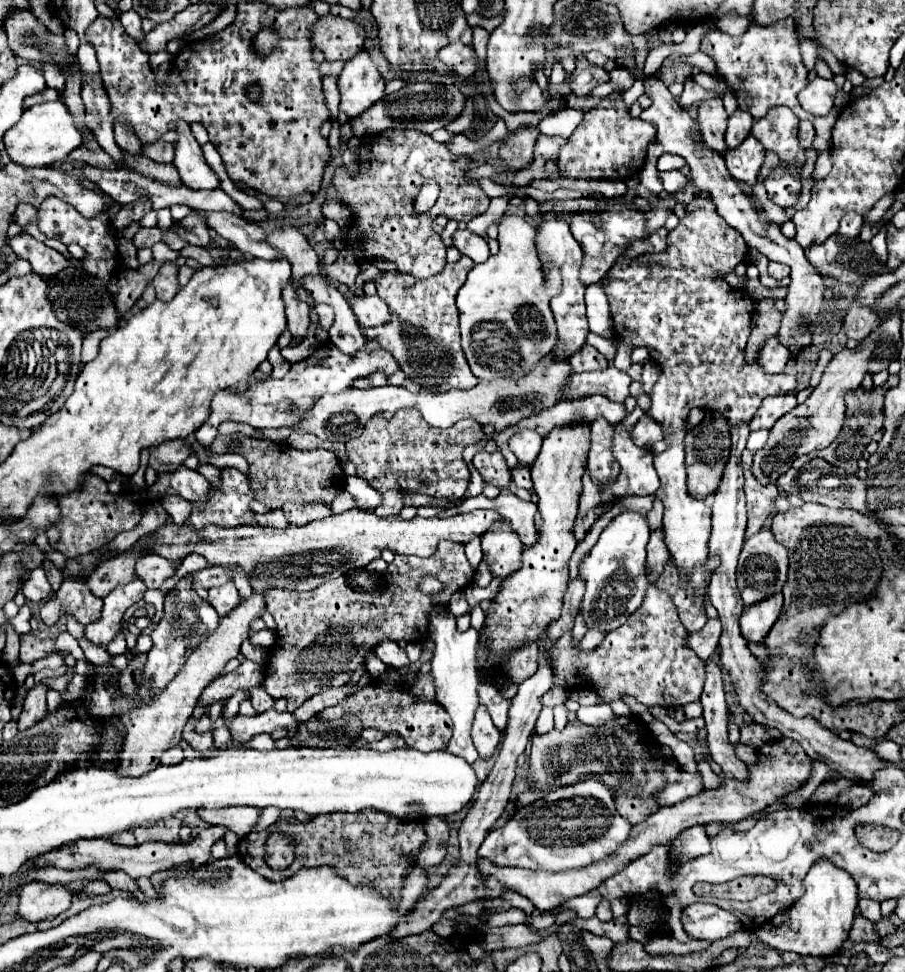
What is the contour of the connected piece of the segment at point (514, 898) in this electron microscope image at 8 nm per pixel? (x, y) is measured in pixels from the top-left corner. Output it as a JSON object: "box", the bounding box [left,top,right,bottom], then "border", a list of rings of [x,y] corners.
{"box":[503,891,535,915],"border":[[[507,891],[503,895],[503,898],[507,899],[513,907],[523,910],[527,915],[531,915],[531,913],[535,910],[531,901],[518,893]]]}

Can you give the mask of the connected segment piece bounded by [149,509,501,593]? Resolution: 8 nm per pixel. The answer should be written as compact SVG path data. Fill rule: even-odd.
M349 509L341 515L331 515L323 521L311 521L301 527L289 525L285 529L259 525L223 529L207 525L203 531L195 531L189 525L177 527L169 521L151 535L149 551L159 553L171 561L181 561L189 553L199 553L209 561L209 565L239 565L251 577L251 587L257 593L265 593L269 587L309 591L331 577L345 575L353 567L365 567L369 561L379 557L383 547L391 549L393 553L429 557L435 553L435 547L441 539L469 543L471 539L483 535L497 519L501 519L501 515L491 509L477 509L471 513L453 515L445 519L413 517L409 521L401 517L381 519L375 513L367 513L363 509Z

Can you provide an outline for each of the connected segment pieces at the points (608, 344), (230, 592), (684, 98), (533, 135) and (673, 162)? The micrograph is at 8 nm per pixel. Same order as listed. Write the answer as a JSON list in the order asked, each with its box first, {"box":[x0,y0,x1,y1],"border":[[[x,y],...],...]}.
[{"box":[586,333,617,362],"border":[[[589,333],[586,338],[586,343],[594,346],[601,354],[605,356],[605,358],[612,362],[614,360],[617,346],[613,340],[608,340],[594,333]]]},{"box":[209,581,241,617],"border":[[[227,581],[227,585],[211,587],[209,589],[209,603],[215,607],[219,617],[225,617],[231,609],[235,609],[235,605],[241,603],[241,597],[239,597],[235,583]]]},{"box":[679,81,718,109],"border":[[[688,81],[684,84],[684,90],[680,96],[679,104],[683,109],[687,109],[687,105],[697,104],[705,99],[717,97],[718,94],[711,90],[706,90],[693,81]]]},{"box":[499,127,539,171],"border":[[[519,127],[511,137],[499,143],[499,157],[505,159],[505,163],[513,171],[523,169],[533,159],[533,145],[537,137],[539,137],[537,127]]]},{"box":[657,155,685,171],"border":[[[661,155],[657,161],[657,169],[659,171],[673,171],[673,169],[681,169],[685,165],[683,157],[679,155]]]}]

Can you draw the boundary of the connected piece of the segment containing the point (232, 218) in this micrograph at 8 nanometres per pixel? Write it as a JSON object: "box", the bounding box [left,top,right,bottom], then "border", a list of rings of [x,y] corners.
{"box":[207,213,281,259],"border":[[[207,213],[207,225],[215,229],[221,237],[231,241],[239,251],[245,255],[261,257],[261,259],[273,259],[281,255],[279,251],[271,249],[265,243],[265,231],[259,229],[255,223],[245,221],[241,215],[231,213]]]}

